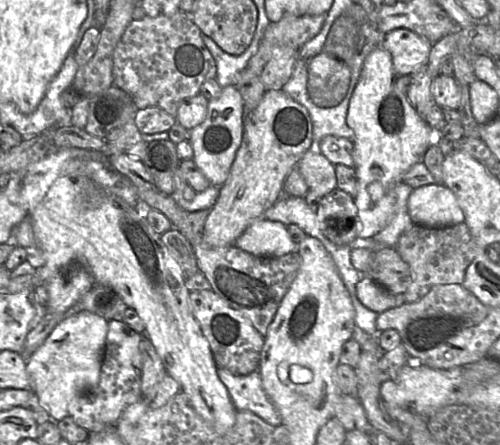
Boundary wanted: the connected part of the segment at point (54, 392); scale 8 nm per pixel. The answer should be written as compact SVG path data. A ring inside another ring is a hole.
M81 311L56 325L44 343L26 360L30 390L37 396L52 421L58 422L69 416L69 402L97 386L107 332L106 319L89 311Z

